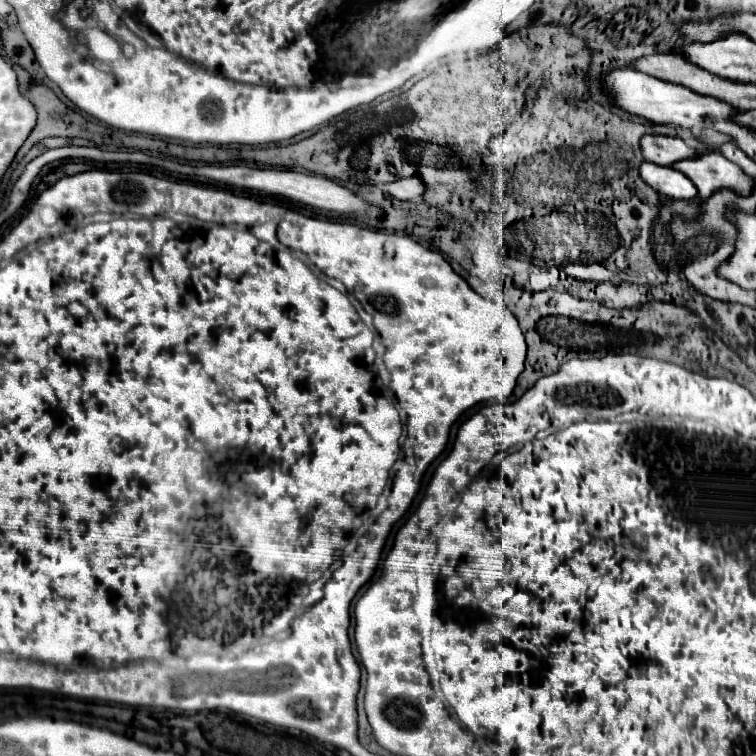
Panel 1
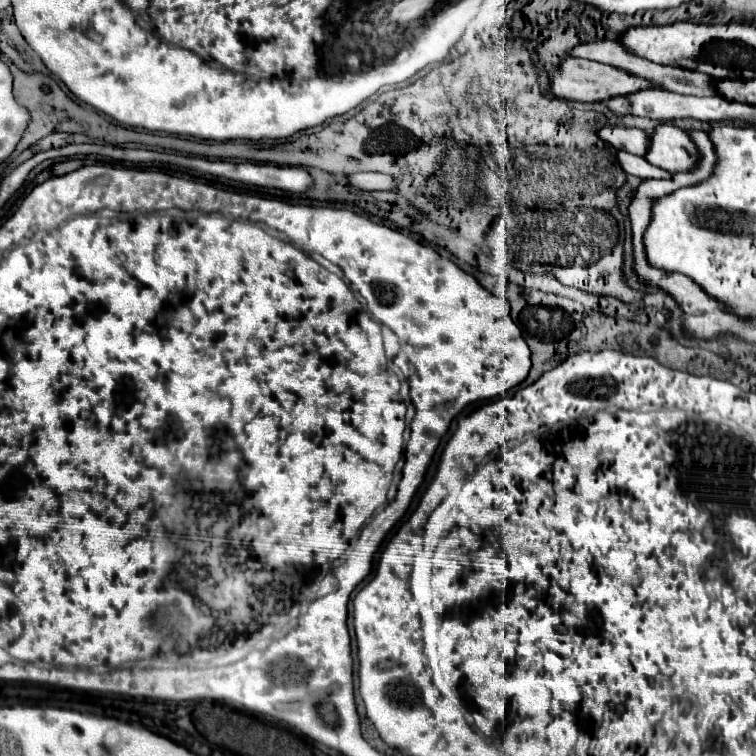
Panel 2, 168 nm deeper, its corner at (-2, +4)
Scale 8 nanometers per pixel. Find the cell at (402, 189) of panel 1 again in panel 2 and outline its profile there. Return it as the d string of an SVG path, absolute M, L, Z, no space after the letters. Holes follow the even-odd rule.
M360 172L360 174L348 176L348 180L350 184L362 190L394 190L396 188L394 178L388 174L380 174L380 172Z

